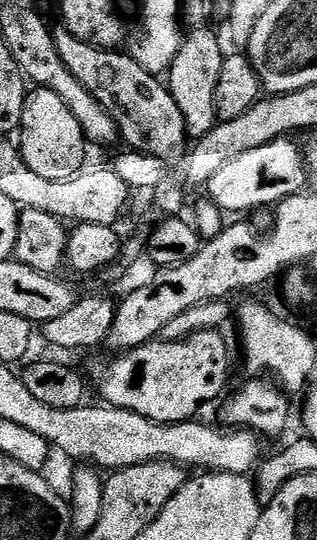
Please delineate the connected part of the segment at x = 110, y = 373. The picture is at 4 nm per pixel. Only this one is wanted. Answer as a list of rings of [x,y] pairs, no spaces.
[[[197,331],[192,337],[182,339],[177,343],[167,342],[162,339],[137,348],[132,348],[119,359],[104,365],[97,359],[90,362],[87,375],[90,384],[95,385],[101,391],[108,406],[116,407],[117,410],[135,412],[152,423],[185,423],[194,420],[199,409],[215,400],[225,389],[231,373],[231,351],[229,343],[225,339],[224,332]]]

